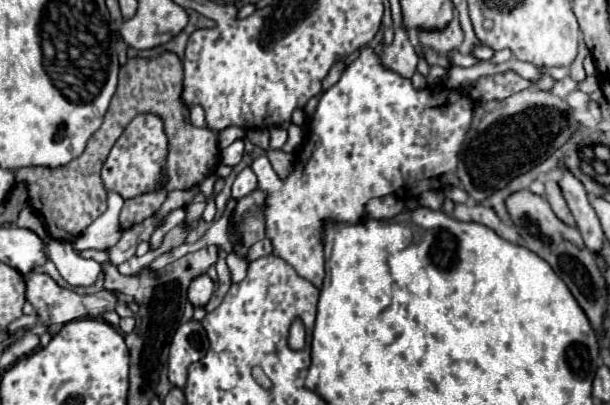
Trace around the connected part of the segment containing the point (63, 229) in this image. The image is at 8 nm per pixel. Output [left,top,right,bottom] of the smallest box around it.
[16,52,220,242]

